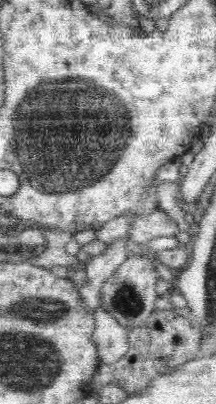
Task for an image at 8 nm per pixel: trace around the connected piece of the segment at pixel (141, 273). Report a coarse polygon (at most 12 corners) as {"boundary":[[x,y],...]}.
{"boundary":[[130,256],[101,287],[101,310],[123,329],[156,305],[158,273]]}

